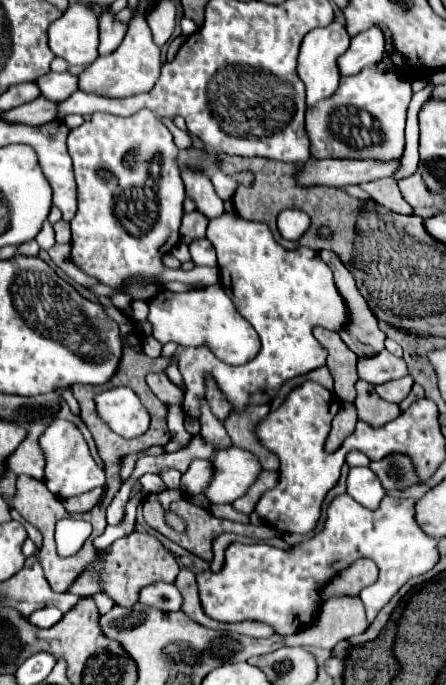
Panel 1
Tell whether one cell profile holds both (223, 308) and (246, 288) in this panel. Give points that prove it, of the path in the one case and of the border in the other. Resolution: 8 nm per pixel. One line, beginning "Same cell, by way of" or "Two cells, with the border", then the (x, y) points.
Two cells, with the border (260, 349), (261, 340), (258, 333), (254, 330), (252, 324), (237, 312), (233, 301), (228, 296), (228, 292), (220, 285)

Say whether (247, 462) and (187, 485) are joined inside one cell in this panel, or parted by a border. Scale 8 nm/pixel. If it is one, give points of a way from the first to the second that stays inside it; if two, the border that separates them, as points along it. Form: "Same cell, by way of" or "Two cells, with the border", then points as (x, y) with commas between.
Two cells, with the border (204, 493), (206, 491), (206, 488), (209, 487), (210, 482), (213, 478), (214, 469), (211, 459)

